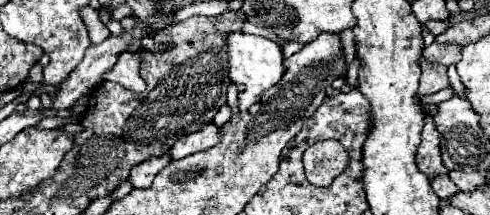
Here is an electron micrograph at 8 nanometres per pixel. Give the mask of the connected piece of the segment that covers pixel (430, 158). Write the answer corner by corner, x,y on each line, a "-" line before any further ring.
426,119
426,125
422,129
422,143
420,143
418,155
416,155
416,163
418,163
418,169
428,179
448,173
448,169
444,167
442,157
440,157
440,139
442,139
442,135
436,131
434,121

